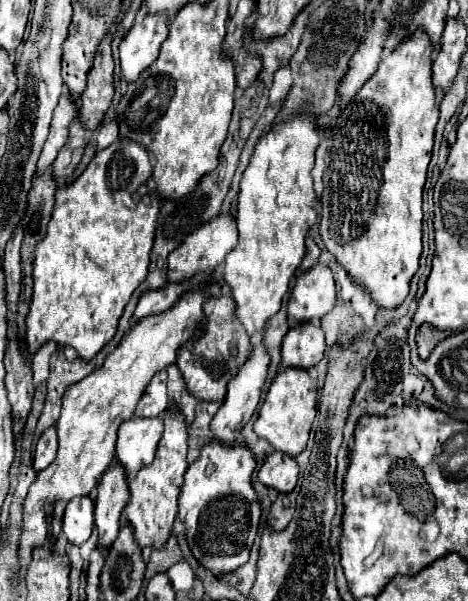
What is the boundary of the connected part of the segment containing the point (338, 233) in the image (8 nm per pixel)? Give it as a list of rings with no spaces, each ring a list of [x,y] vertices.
[[[416,34],[414,38],[408,38],[406,42],[402,42],[402,46],[398,46],[398,50],[394,54],[386,54],[382,58],[378,70],[374,72],[374,76],[356,92],[356,96],[340,112],[334,128],[330,130],[332,144],[328,146],[328,152],[324,156],[326,170],[324,170],[324,192],[320,196],[320,204],[322,204],[320,224],[318,224],[320,238],[326,246],[326,250],[342,264],[346,274],[356,284],[360,284],[370,294],[370,298],[376,302],[376,306],[382,310],[396,310],[404,302],[404,298],[408,296],[408,290],[410,290],[410,280],[418,270],[418,260],[420,260],[420,252],[422,252],[422,188],[426,182],[426,168],[430,164],[430,154],[432,154],[432,144],[434,144],[434,128],[438,122],[436,94],[434,94],[434,88],[430,82],[432,52],[434,50],[430,50],[430,42],[426,42],[426,34]]]

